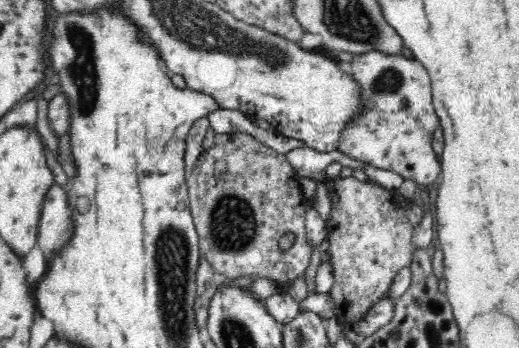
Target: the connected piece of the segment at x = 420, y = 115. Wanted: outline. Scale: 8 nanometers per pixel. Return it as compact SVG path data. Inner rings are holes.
M378 50L352 54L352 61L342 66L353 77L360 88L360 110L341 131L338 148L350 158L361 160L376 168L397 172L405 179L414 180L419 185L431 185L438 182L441 172L441 160L438 160L432 146L434 132L439 128L439 118L432 101L431 79L415 57L402 54L386 54Z

